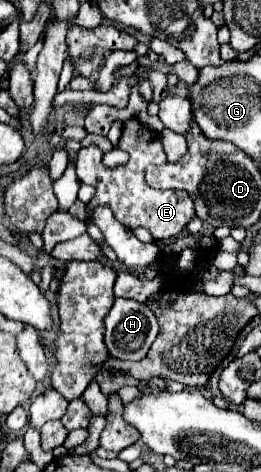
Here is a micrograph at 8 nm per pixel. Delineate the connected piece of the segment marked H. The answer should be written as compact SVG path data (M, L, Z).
M115 298L103 324L105 324L105 346L109 350L109 356L115 356L119 360L131 360L131 362L145 358L149 346L153 344L159 332L159 324L153 310L143 302L131 298Z

